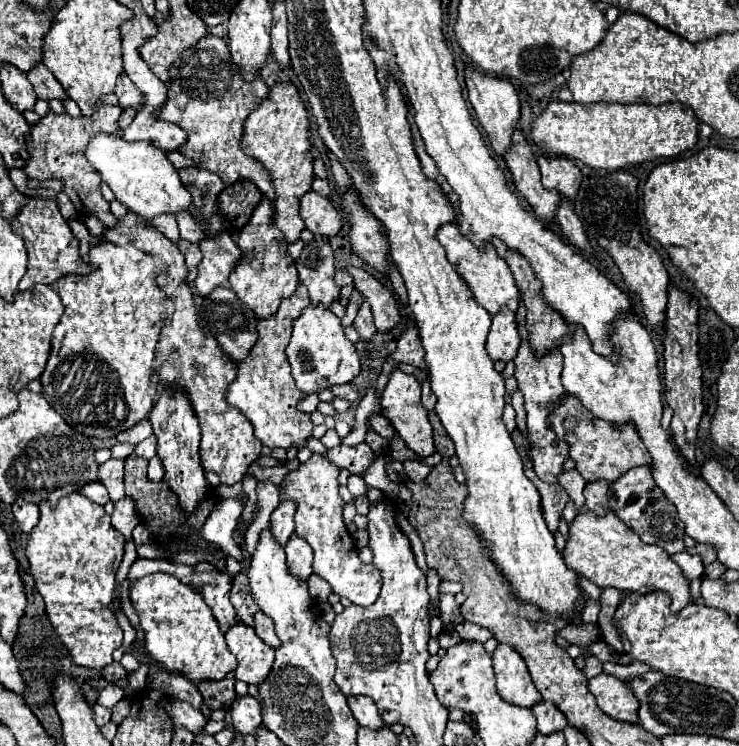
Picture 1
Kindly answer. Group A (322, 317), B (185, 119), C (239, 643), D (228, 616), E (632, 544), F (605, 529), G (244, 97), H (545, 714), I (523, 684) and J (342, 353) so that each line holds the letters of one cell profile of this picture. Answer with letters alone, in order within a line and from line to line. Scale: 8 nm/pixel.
A J
B G
C
D
E F
H
I

